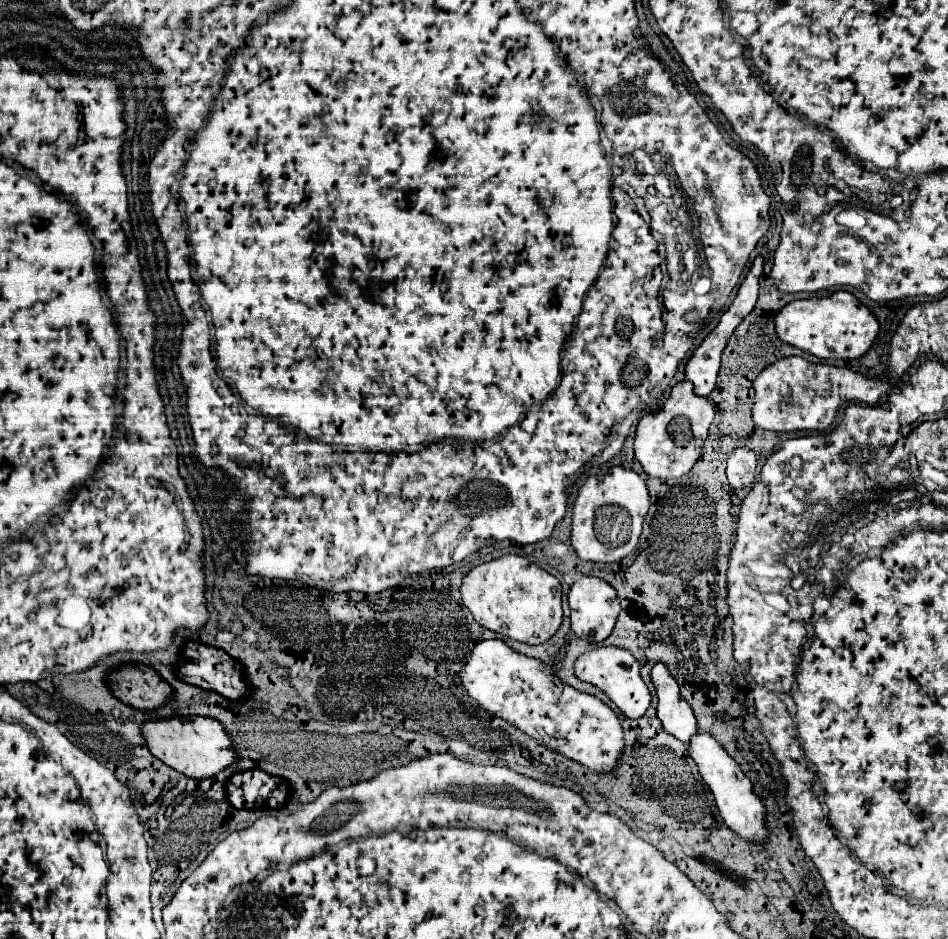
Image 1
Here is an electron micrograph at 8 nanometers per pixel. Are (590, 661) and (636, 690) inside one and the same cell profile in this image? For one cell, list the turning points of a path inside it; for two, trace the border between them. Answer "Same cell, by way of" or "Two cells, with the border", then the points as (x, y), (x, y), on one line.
Same cell, by way of (615, 673)

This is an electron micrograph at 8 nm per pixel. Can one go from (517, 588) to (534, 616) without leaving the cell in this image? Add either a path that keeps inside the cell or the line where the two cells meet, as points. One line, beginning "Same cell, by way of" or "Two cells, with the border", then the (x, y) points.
Same cell, by way of (521, 595)

